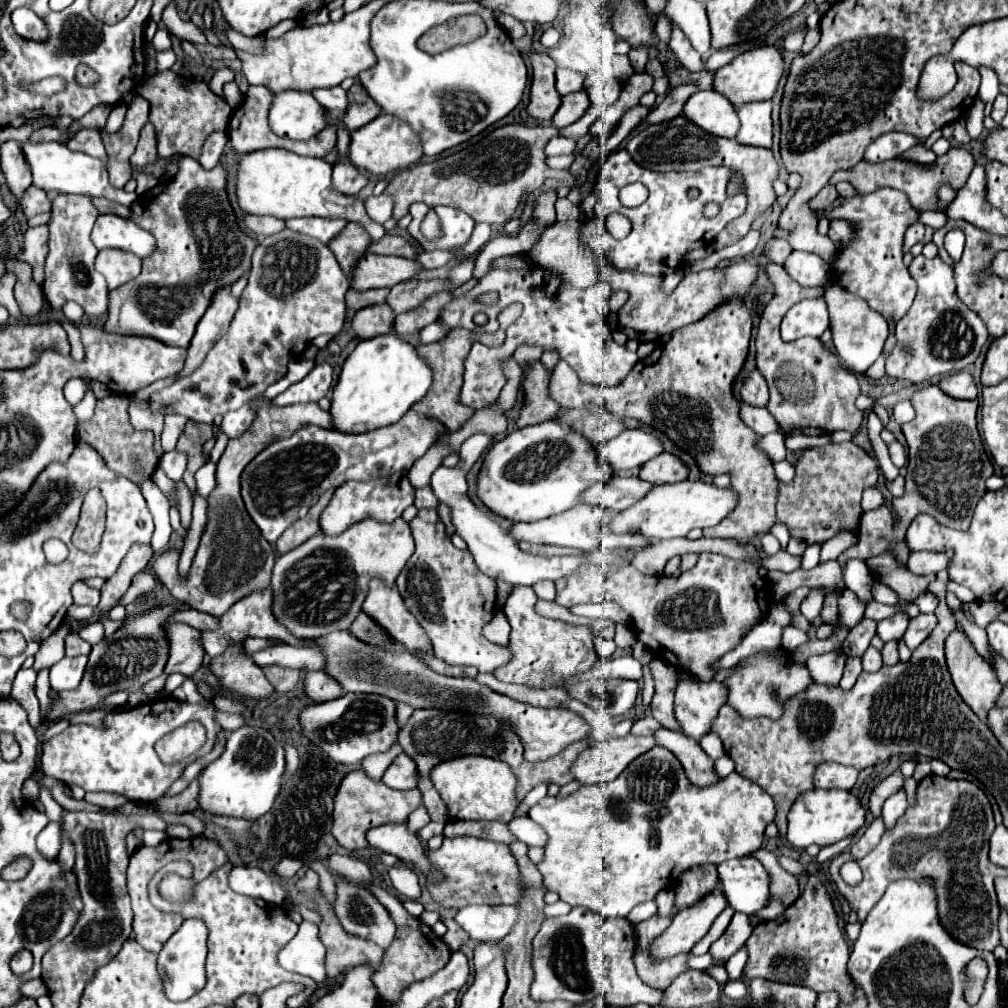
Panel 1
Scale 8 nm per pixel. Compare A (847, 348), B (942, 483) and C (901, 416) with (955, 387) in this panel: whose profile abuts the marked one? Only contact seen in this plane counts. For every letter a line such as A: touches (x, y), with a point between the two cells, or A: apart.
A: apart
B: touches (955, 396)
C: apart

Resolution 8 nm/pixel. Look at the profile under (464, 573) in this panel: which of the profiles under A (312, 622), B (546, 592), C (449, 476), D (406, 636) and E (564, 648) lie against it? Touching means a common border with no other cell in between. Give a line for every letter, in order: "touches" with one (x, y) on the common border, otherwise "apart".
A: touches (410, 555)
B: apart
C: touches (477, 566)
D: touches (415, 617)
E: touches (508, 661)

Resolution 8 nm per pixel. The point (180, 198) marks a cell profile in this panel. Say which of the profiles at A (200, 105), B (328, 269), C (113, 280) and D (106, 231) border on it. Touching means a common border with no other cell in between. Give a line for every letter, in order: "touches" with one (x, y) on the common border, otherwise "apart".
A: touches (189, 157)
B: touches (251, 258)
C: touches (130, 279)
D: touches (149, 233)

